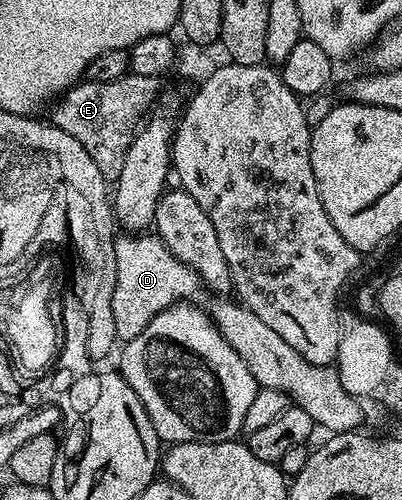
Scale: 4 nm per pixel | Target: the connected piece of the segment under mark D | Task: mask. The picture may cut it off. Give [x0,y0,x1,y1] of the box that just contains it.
[113,234,201,342]

